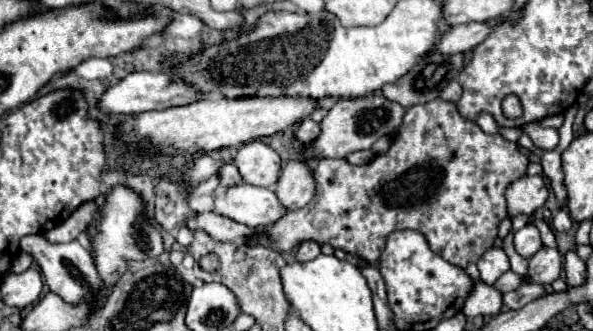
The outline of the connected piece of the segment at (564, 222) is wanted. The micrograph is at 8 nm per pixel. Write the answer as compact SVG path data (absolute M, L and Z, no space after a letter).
M561 207L557 211L557 215L553 217L553 229L555 231L569 231L571 229L571 217L569 217L569 211L565 207Z

